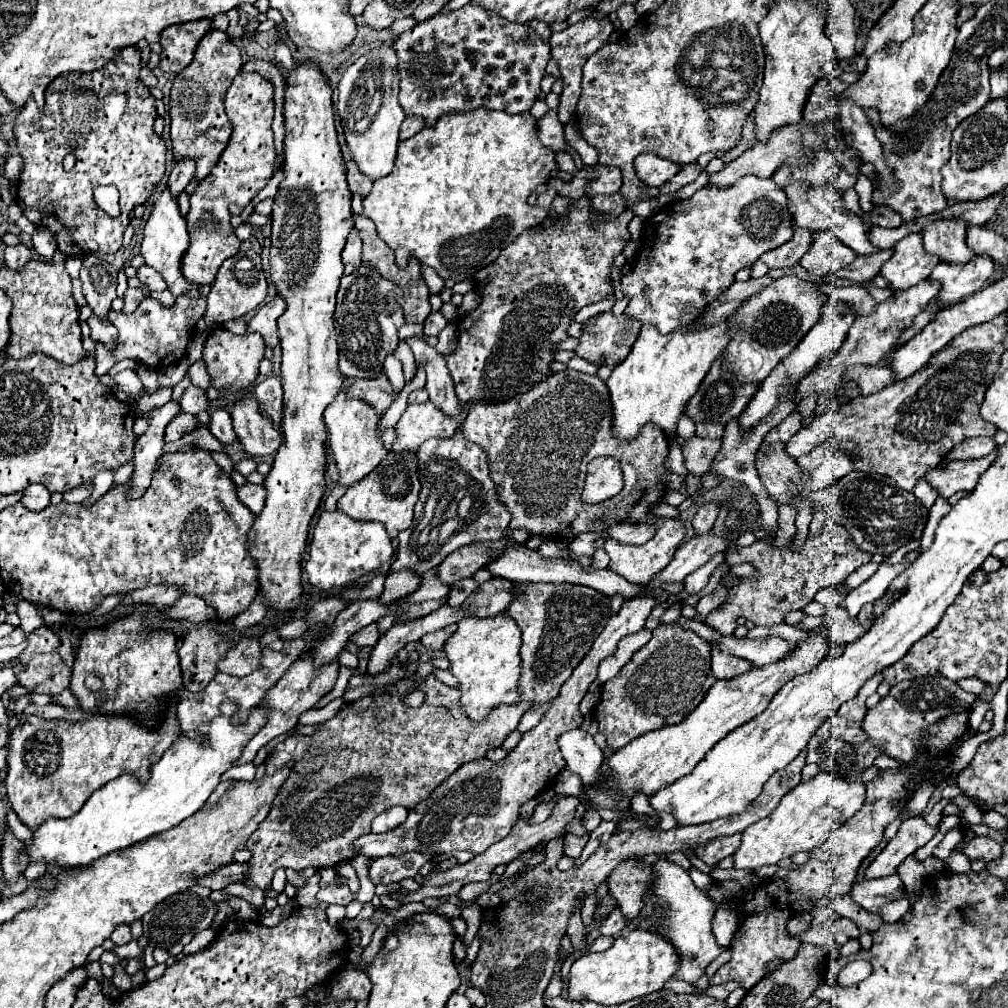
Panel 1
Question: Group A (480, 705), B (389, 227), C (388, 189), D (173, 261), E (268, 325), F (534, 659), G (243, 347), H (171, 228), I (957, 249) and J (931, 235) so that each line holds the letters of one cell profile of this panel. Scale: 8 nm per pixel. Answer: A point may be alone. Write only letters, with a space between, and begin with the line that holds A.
A
B C
D H
E
F
G
I J

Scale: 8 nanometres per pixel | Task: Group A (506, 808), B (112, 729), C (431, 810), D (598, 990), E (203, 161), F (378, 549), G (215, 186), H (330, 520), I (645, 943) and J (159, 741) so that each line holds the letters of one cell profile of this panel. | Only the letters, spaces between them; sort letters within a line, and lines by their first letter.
A C
B J
D I
E
F H
G

